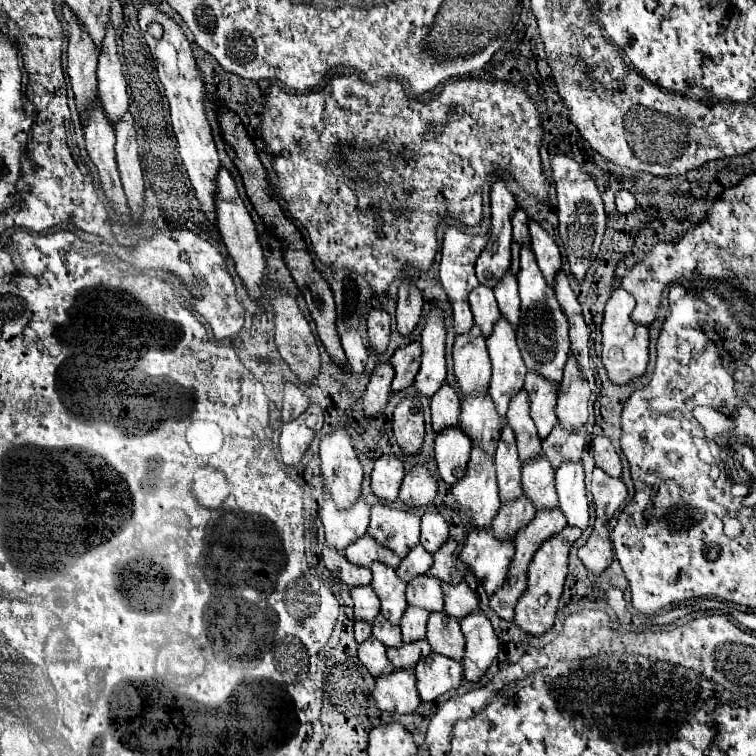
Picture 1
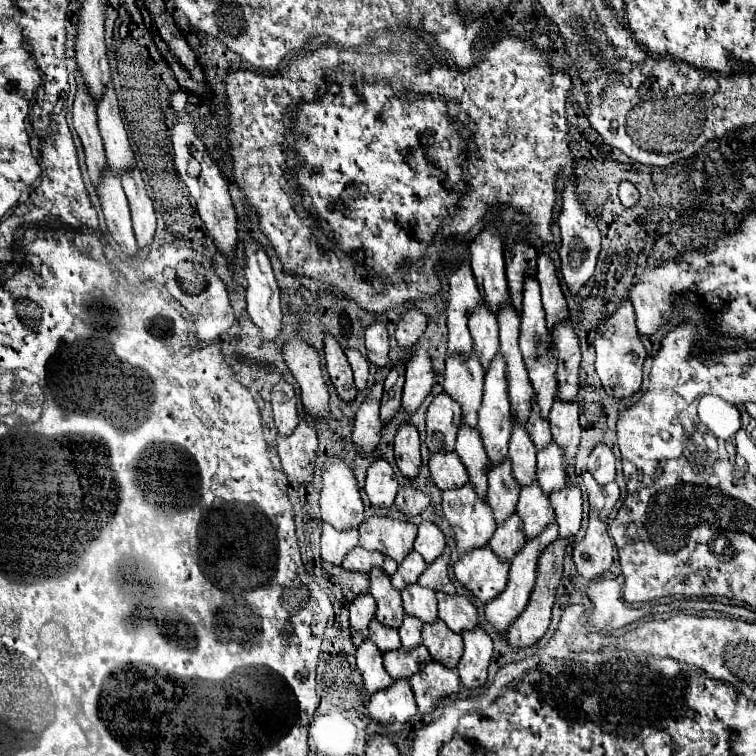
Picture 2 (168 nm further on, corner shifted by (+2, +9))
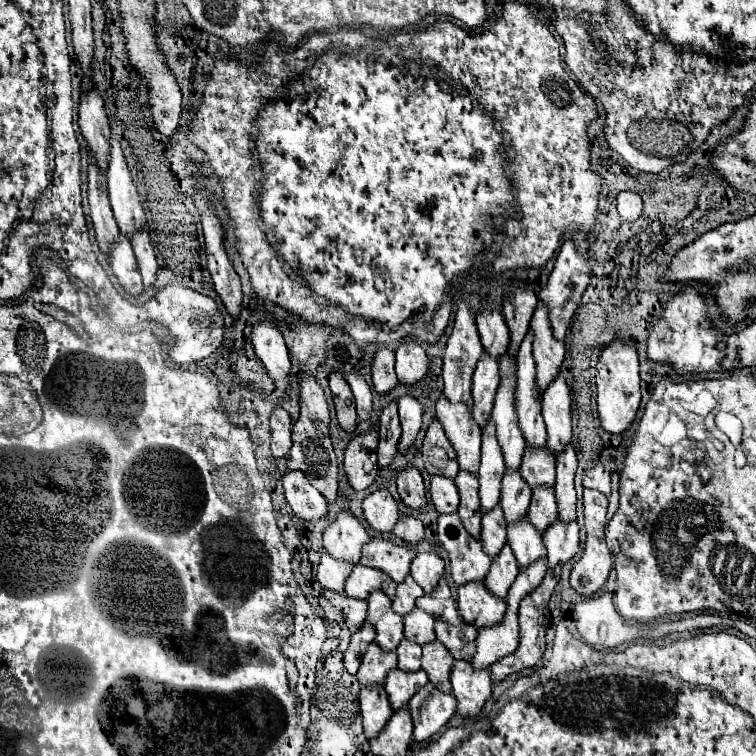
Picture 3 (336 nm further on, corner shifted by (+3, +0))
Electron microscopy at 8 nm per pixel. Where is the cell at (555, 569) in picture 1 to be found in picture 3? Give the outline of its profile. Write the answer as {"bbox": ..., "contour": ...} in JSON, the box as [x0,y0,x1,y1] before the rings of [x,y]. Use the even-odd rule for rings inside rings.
{"bbox":[490,566,560,684],"contour":[[[560,566],[548,568],[542,584],[522,600],[522,604],[520,604],[520,646],[516,648],[516,652],[508,654],[506,658],[502,658],[502,660],[498,660],[498,662],[494,662],[490,666],[492,684],[500,682],[508,674],[514,674],[514,672],[524,670],[524,668],[532,668],[532,666],[536,666],[540,662],[540,658],[544,654],[544,632],[546,632],[546,618],[544,618],[544,614],[546,614],[550,596],[554,592],[556,584],[558,584],[558,578],[560,578]]]}

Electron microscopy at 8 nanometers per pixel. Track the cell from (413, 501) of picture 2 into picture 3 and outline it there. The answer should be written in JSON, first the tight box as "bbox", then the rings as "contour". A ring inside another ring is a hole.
{"bbox":[392,514,424,542],"contour":[[[402,514],[392,532],[406,542],[420,542],[424,538],[424,524],[412,514]]]}

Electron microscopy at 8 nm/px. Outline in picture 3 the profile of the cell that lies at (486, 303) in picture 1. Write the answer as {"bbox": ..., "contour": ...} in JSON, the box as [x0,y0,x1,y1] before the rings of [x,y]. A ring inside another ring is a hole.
{"bbox":[472,350,500,428],"contour":[[[484,350],[478,364],[476,364],[474,380],[472,380],[472,400],[474,400],[472,414],[474,414],[476,422],[480,424],[480,428],[486,424],[486,420],[492,412],[498,384],[500,384],[498,360]]]}

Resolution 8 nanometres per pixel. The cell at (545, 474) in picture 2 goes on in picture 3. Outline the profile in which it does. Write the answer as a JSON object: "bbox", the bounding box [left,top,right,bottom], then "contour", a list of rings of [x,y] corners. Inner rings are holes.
{"bbox":[528,486,558,532],"contour":[[[536,486],[528,510],[528,520],[538,530],[544,532],[544,528],[548,528],[548,524],[552,524],[556,518],[558,518],[558,510],[556,510],[554,490],[548,486]]]}

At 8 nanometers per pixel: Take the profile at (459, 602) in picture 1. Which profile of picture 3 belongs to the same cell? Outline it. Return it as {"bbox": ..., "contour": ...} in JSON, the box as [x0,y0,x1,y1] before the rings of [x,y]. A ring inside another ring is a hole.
{"bbox":[436,620,478,660],"contour":[[[436,620],[436,638],[452,652],[452,656],[456,660],[460,660],[460,658],[470,660],[474,656],[476,634],[478,634],[478,630],[472,624],[462,622],[460,626],[452,626],[444,620]]]}

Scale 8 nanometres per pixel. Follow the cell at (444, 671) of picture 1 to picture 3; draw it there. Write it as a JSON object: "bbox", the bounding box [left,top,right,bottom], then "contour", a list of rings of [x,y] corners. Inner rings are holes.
{"bbox":[408,682,456,742],"contour":[[[428,682],[410,698],[408,706],[414,720],[414,740],[424,742],[436,734],[456,712],[456,698],[440,692],[432,682]]]}

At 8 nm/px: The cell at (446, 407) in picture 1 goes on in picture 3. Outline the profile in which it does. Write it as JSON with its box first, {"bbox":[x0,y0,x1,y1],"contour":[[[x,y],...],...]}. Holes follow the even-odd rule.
{"bbox":[422,418,458,478],"contour":[[[436,418],[432,420],[424,444],[422,444],[422,456],[424,456],[424,466],[428,474],[442,474],[448,478],[454,478],[458,474],[458,462],[456,462],[456,452],[446,438],[444,430],[440,428],[440,422]]]}

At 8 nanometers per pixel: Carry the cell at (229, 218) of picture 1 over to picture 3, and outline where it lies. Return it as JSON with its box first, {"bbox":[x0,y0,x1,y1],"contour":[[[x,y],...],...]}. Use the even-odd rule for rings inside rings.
{"bbox":[252,318,290,390],"contour":[[[264,318],[256,326],[252,326],[252,346],[256,350],[256,356],[264,362],[276,388],[284,390],[288,386],[290,356],[282,332],[272,318]]]}

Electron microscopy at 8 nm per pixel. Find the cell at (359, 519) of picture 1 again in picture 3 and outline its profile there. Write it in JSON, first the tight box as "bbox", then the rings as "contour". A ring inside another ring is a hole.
{"bbox":[318,552,354,592],"contour":[[[324,552],[320,558],[320,564],[318,564],[318,580],[324,588],[344,592],[344,582],[348,578],[348,574],[352,572],[352,568],[354,568],[352,562],[336,560],[336,558],[328,556],[328,552]]]}

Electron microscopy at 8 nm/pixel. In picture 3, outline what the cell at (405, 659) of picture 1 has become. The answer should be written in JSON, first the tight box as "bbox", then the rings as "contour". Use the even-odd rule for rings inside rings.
{"bbox":[384,668,428,710],"contour":[[[394,668],[392,672],[388,672],[384,688],[386,688],[388,696],[390,696],[392,710],[398,710],[398,708],[406,706],[408,700],[414,696],[414,692],[418,688],[422,688],[426,682],[428,682],[428,676],[426,676],[424,670],[404,672],[404,670]]]}

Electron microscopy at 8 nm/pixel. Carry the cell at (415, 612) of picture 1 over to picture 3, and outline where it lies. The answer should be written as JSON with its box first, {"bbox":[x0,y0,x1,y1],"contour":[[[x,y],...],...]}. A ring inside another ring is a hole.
{"bbox":[396,638,422,672],"contour":[[[404,638],[398,644],[396,652],[398,652],[398,668],[400,670],[404,670],[404,672],[416,672],[416,670],[420,670],[420,658],[422,658],[420,644]]]}

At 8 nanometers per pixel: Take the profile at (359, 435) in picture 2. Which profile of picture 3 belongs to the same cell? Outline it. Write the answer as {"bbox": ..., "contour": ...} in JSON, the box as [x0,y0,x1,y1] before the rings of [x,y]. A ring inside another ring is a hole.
{"bbox":[344,428,378,490],"contour":[[[370,428],[368,432],[352,438],[346,448],[344,470],[348,482],[354,490],[368,488],[376,474],[378,474],[378,460],[376,460],[376,446],[378,446],[378,428]]]}

